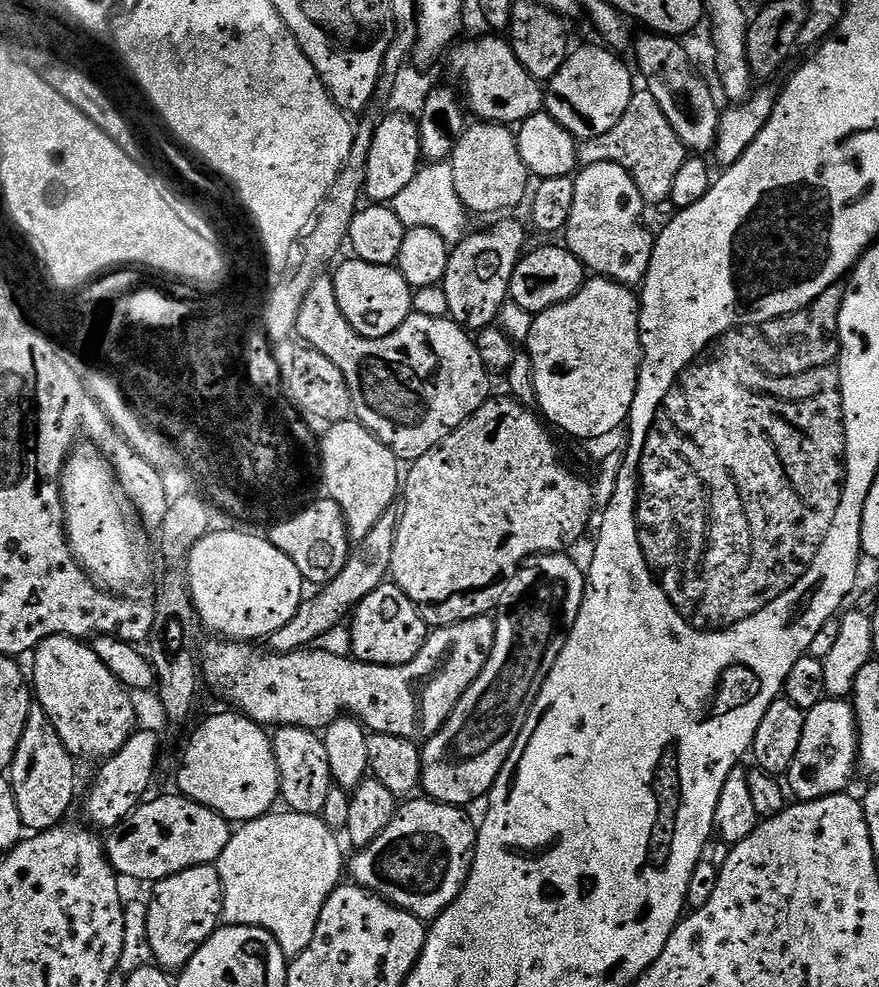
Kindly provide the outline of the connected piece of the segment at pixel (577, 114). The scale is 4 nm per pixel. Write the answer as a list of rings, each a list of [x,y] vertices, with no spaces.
[[[588,44],[577,52],[576,49],[569,51],[558,74],[554,74],[546,84],[544,108],[548,115],[580,142],[598,138],[600,134],[606,134],[617,126],[626,108],[634,101],[633,69],[628,69],[617,53],[596,44]]]

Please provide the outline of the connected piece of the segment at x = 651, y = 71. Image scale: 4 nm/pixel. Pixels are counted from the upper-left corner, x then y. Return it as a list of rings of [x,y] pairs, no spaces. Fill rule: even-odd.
[[[651,30],[641,33],[634,40],[634,57],[636,56],[637,64],[635,67],[638,72],[640,67],[640,72],[644,75],[643,87],[654,94],[655,101],[661,106],[667,121],[689,153],[711,153],[716,146],[722,111],[721,105],[716,105],[716,96],[712,93],[711,86],[696,73],[696,68],[679,39],[661,36]]]

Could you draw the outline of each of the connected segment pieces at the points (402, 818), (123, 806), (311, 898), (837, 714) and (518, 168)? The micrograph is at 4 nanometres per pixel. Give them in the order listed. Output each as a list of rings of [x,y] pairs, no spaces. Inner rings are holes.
[[[427,798],[409,799],[407,802],[401,803],[396,810],[396,816],[390,822],[390,826],[386,826],[386,830],[382,830],[382,834],[378,838],[374,838],[374,842],[370,842],[370,846],[359,849],[355,853],[356,857],[351,857],[350,860],[350,876],[355,883],[359,884],[361,888],[368,888],[372,892],[375,892],[378,896],[383,896],[397,908],[407,908],[409,912],[415,914],[415,916],[425,922],[431,922],[436,919],[437,916],[442,915],[446,908],[449,908],[454,901],[460,896],[461,890],[464,888],[464,883],[468,877],[468,871],[472,868],[472,857],[476,854],[476,833],[478,831],[475,823],[471,824],[468,821],[468,816],[463,807],[454,804],[439,804],[436,800],[429,800]]]
[[[133,731],[131,738],[113,756],[99,765],[100,773],[96,776],[96,785],[88,796],[87,823],[93,829],[116,828],[120,821],[140,807],[149,795],[148,787],[152,784],[152,775],[156,772],[156,759],[160,756],[160,740],[152,732],[140,731]]]
[[[290,811],[288,814],[269,812],[267,816],[260,816],[257,820],[241,823],[233,831],[226,850],[222,850],[220,859],[215,863],[217,871],[220,872],[221,884],[224,887],[223,923],[237,928],[264,928],[282,946],[282,954],[286,958],[300,956],[302,950],[306,950],[306,946],[310,946],[310,942],[314,942],[314,930],[318,930],[318,918],[322,914],[322,906],[326,906],[326,902],[334,889],[340,887],[342,883],[340,875],[343,872],[345,875],[346,872],[346,856],[344,860],[344,852],[340,849],[340,840],[336,836],[339,835],[330,826],[326,826],[326,822],[319,815],[311,816],[301,812]]]
[[[826,698],[818,702],[818,706],[805,715],[802,742],[798,742],[798,754],[794,754],[794,762],[786,773],[791,795],[803,802],[847,793],[852,775],[858,772],[859,754],[860,735],[856,733],[856,711],[851,703],[844,698]]]
[[[476,122],[473,128],[472,125],[465,127],[458,146],[452,151],[450,163],[458,198],[469,213],[504,214],[507,208],[516,208],[523,200],[525,203],[529,195],[530,173],[526,162],[522,162],[522,154],[518,154],[516,132],[511,127],[491,122]]]

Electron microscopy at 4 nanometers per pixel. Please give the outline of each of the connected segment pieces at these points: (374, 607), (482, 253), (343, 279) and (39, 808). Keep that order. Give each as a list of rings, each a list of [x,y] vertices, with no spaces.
[[[394,582],[379,584],[350,616],[352,624],[352,652],[363,664],[398,666],[410,662],[422,650],[428,639],[429,626],[420,617],[420,609]]]
[[[500,218],[493,228],[488,228],[485,232],[476,232],[468,234],[463,240],[449,251],[448,254],[448,265],[446,266],[446,274],[442,281],[442,289],[444,288],[444,300],[448,303],[448,309],[446,309],[447,315],[451,319],[455,320],[461,328],[465,330],[479,330],[482,328],[491,328],[497,323],[500,312],[503,310],[505,304],[510,300],[510,282],[512,281],[512,275],[516,269],[516,264],[520,260],[522,253],[525,251],[524,248],[524,228],[516,220],[504,220],[508,218]]]
[[[348,258],[348,261],[334,272],[334,279],[340,312],[359,336],[371,340],[386,338],[394,330],[398,330],[398,326],[402,326],[408,316],[413,315],[414,289],[406,282],[399,267],[374,266],[370,262]]]
[[[33,707],[10,769],[10,783],[16,790],[18,814],[25,829],[33,833],[44,832],[57,827],[67,817],[64,815],[76,796],[76,764],[66,746],[62,746],[62,738],[58,738],[58,730],[54,730],[43,708]]]

